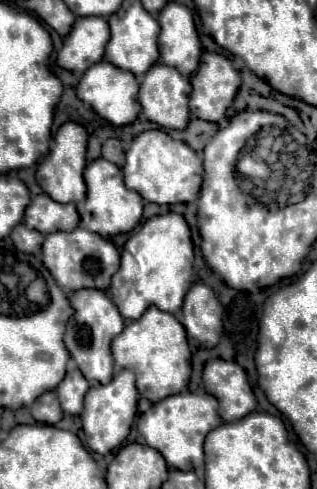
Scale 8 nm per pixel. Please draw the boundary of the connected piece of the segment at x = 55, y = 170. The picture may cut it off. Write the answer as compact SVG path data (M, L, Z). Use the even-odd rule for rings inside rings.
M65 122L55 134L55 144L53 144L49 156L43 158L37 168L37 182L45 194L49 194L53 200L57 200L61 204L65 204L65 202L79 204L85 200L85 182L83 182L83 168L87 164L85 150L87 150L85 128L75 122Z

